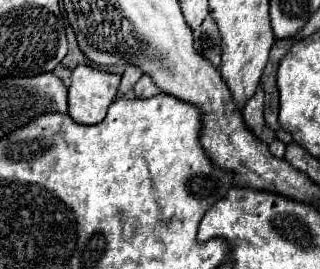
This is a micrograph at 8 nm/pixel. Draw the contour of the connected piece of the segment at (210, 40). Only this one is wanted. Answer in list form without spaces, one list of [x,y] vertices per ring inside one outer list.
[[[207,16],[203,24],[193,30],[193,38],[197,52],[207,60],[211,60],[215,68],[219,68],[223,46],[221,46],[221,34],[217,30],[217,22],[211,16]]]

